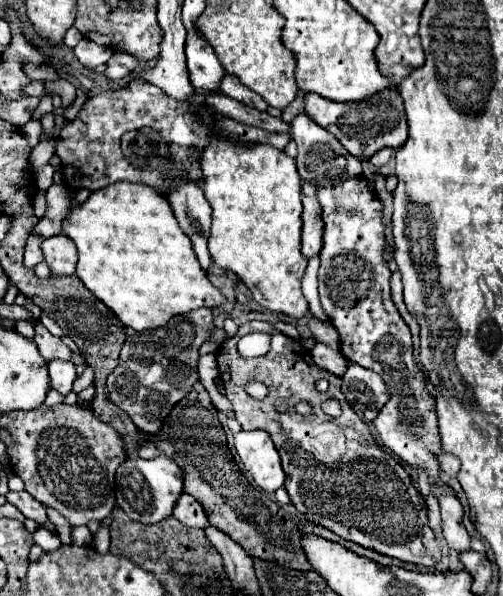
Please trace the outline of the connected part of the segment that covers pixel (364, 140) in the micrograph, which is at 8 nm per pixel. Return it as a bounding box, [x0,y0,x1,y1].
[305,85,407,159]

